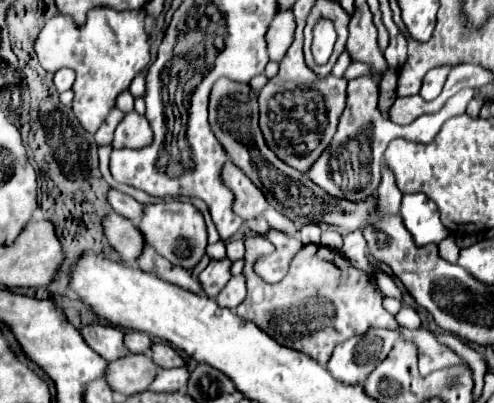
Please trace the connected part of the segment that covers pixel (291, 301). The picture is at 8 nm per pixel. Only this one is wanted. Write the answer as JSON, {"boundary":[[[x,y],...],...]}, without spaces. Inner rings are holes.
{"boundary":[[[252,235],[246,239],[246,257],[244,257],[244,277],[248,287],[248,297],[238,305],[240,315],[244,319],[256,319],[256,323],[266,323],[268,315],[272,315],[272,323],[280,327],[280,345],[288,345],[296,351],[302,351],[316,359],[322,367],[326,367],[332,349],[354,337],[362,335],[372,327],[392,329],[402,335],[404,341],[412,341],[418,347],[418,369],[421,375],[428,375],[438,369],[466,365],[450,347],[442,345],[430,331],[410,331],[402,325],[398,325],[396,317],[390,315],[382,307],[384,295],[380,293],[376,279],[370,277],[366,271],[356,269],[340,251],[330,251],[322,245],[304,245],[290,261],[290,269],[286,277],[272,287],[266,287],[258,277],[254,277],[252,265],[256,261],[256,255],[272,253],[276,247],[266,241],[262,235]],[[304,291],[318,291],[320,295],[304,295]]]}

